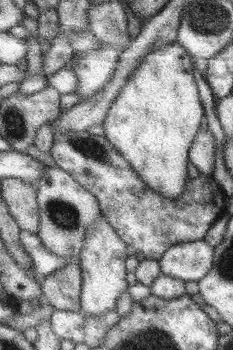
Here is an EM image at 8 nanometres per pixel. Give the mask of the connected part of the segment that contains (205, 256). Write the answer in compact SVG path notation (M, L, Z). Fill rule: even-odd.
M203 240L173 244L158 259L160 274L185 282L198 282L211 269L213 248Z

